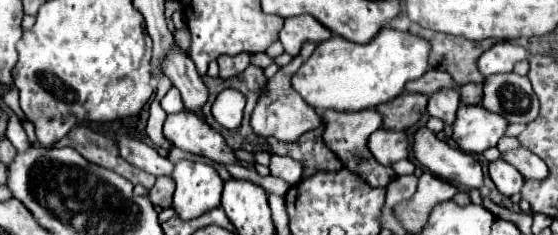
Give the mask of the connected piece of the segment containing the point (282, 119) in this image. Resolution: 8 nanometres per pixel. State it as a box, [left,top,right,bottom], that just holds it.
[250,43,324,141]

